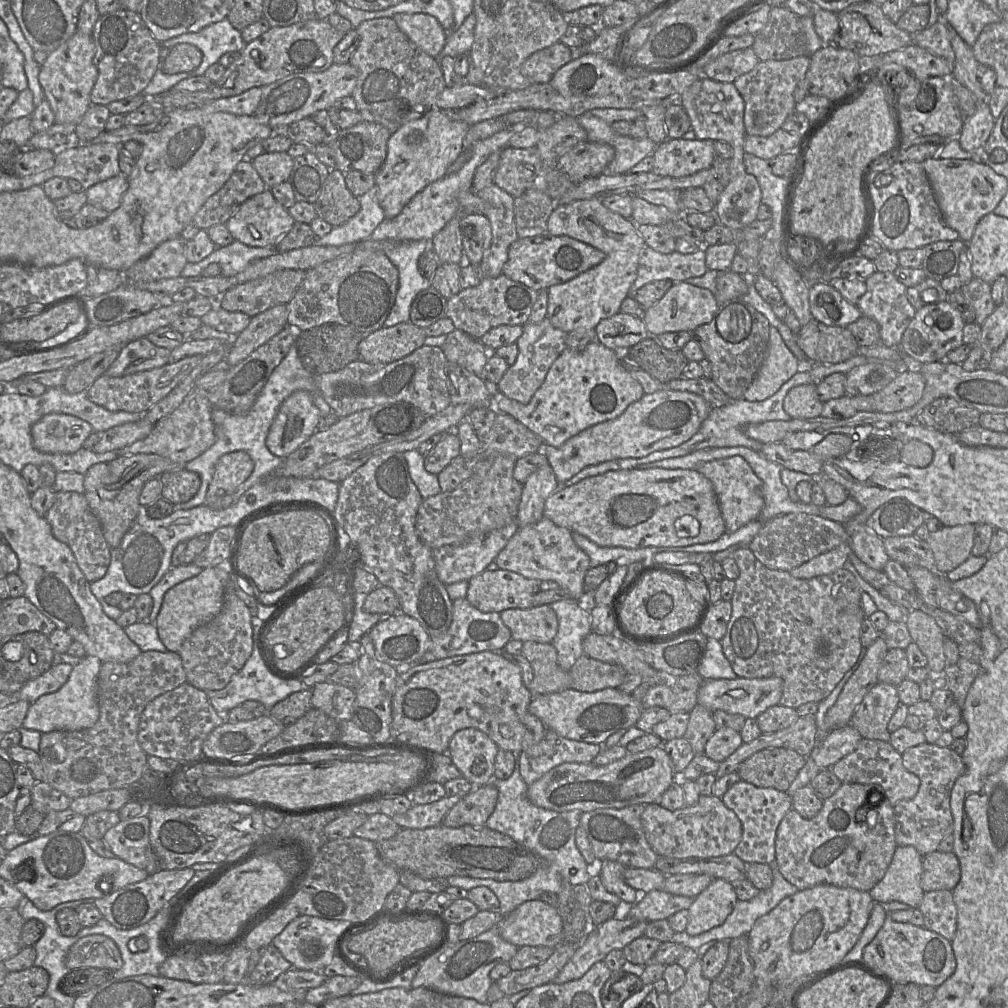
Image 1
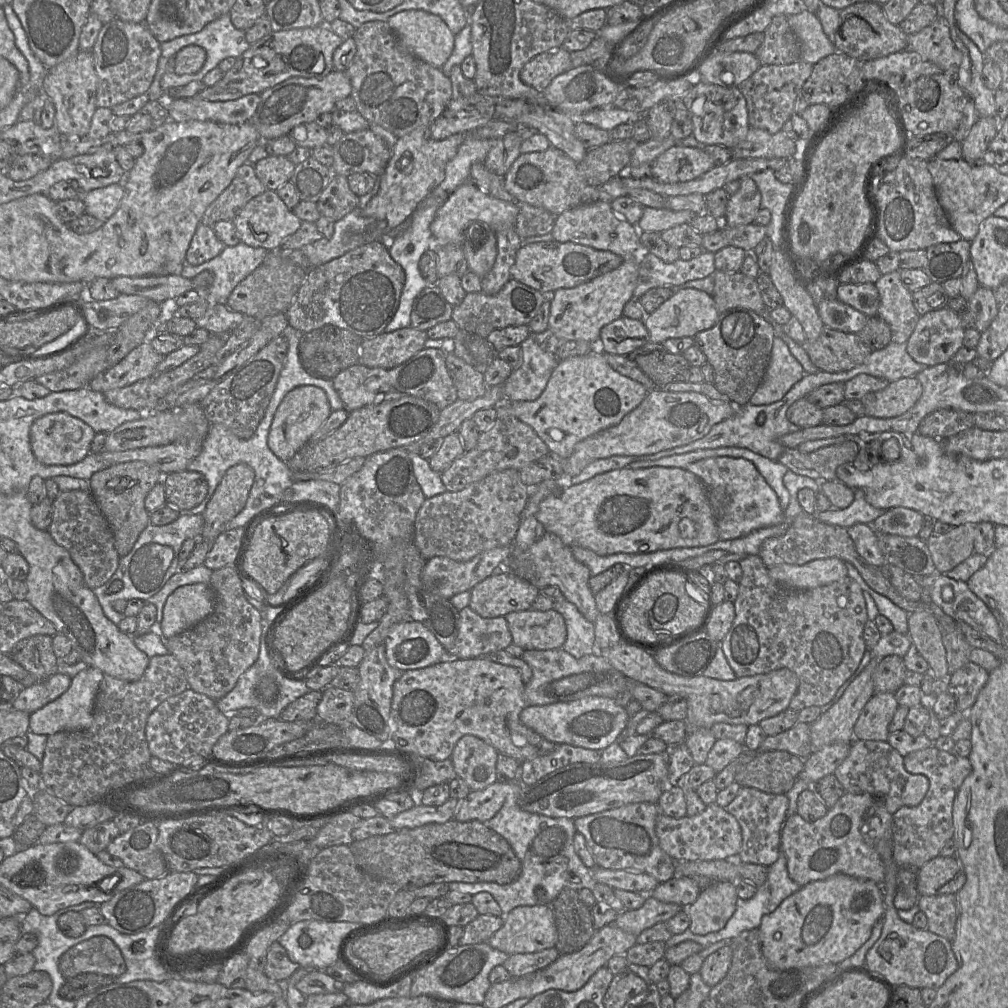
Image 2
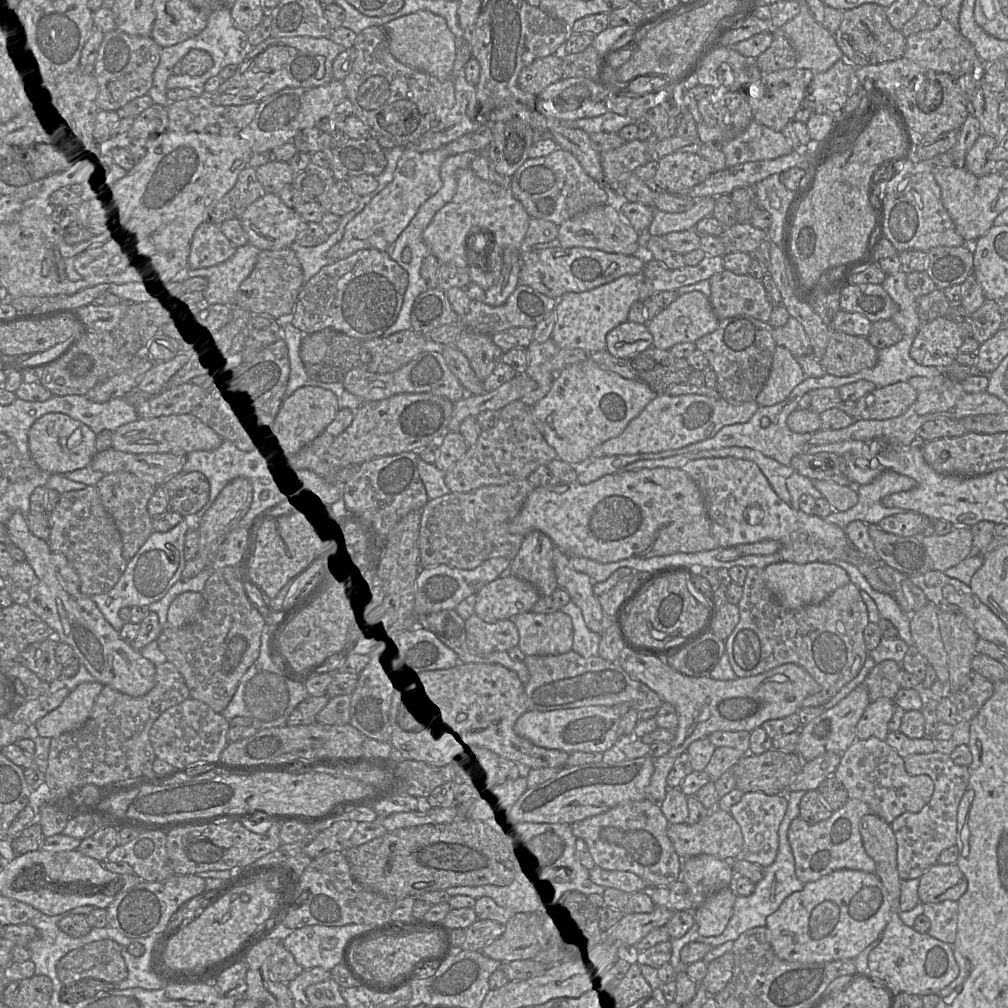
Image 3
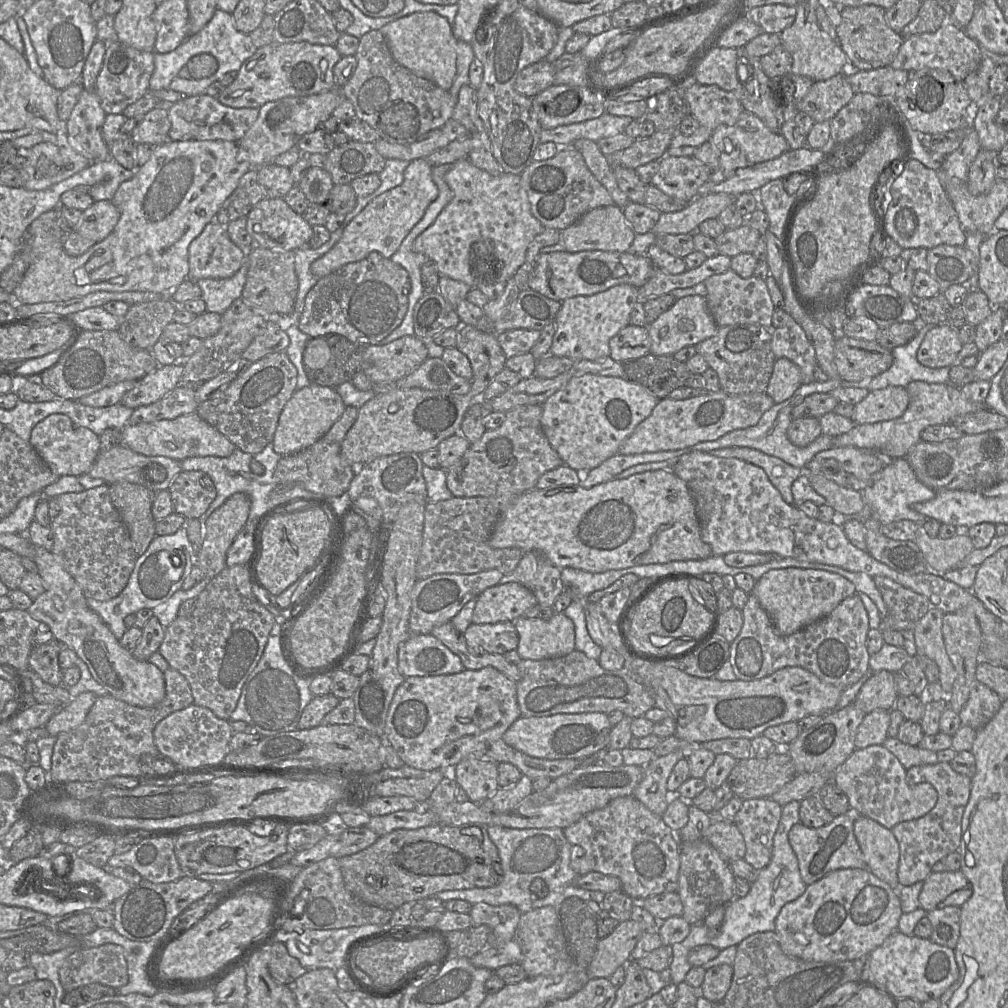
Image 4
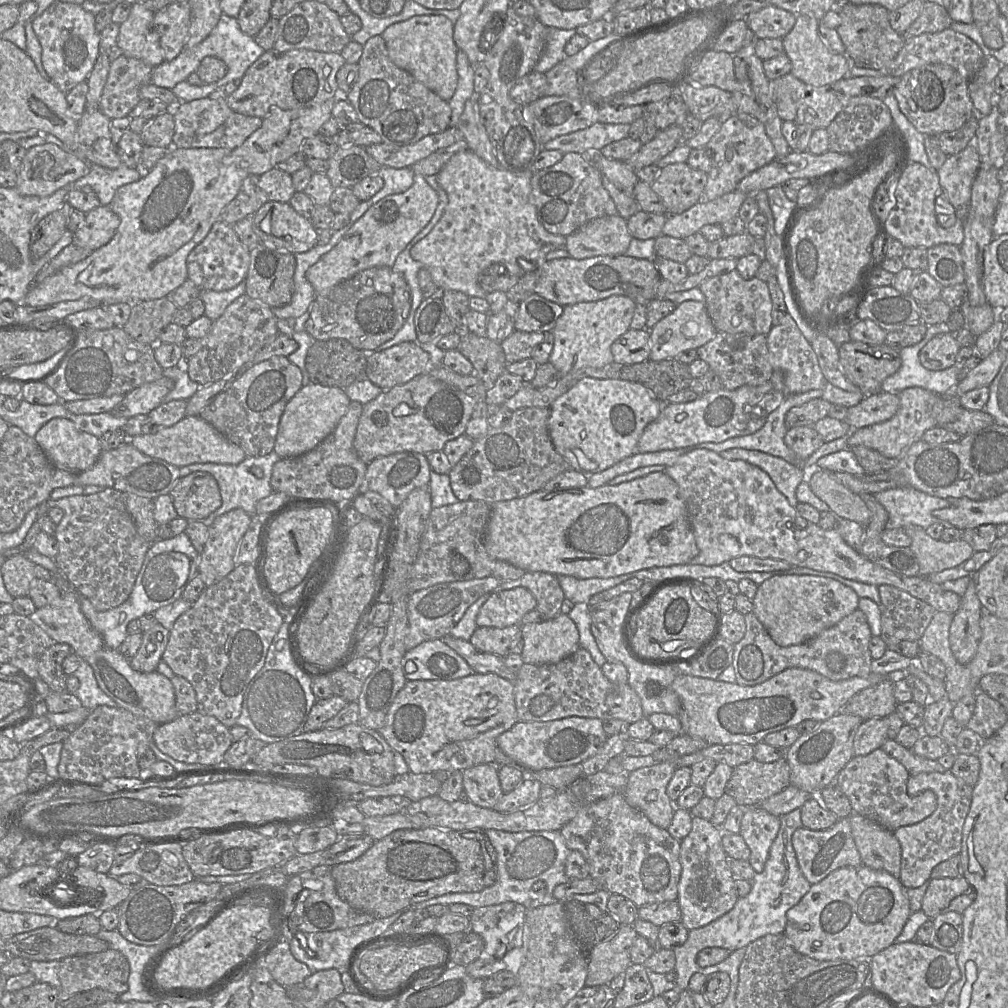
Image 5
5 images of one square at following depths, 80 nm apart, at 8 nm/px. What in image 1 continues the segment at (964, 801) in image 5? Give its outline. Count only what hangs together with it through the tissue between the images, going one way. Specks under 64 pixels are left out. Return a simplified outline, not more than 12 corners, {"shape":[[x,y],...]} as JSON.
{"shape":[[950,747],[902,754],[920,780],[894,806],[898,846],[922,855],[953,834],[952,788],[965,773]]}

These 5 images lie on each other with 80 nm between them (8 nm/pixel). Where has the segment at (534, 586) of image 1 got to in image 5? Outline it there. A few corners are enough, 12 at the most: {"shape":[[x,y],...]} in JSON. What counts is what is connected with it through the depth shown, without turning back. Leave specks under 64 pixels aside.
{"shape":[[523,586],[494,591],[481,606],[478,627],[520,624],[536,609]]}

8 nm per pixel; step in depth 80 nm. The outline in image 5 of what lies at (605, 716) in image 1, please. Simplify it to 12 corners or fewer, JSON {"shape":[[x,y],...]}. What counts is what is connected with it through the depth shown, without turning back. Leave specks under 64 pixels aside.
{"shape":[[601,719],[518,721],[496,743],[521,769],[579,764]]}

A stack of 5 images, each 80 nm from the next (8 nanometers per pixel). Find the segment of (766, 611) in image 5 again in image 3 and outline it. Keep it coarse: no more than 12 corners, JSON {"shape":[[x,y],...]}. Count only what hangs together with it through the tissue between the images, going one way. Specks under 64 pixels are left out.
{"shape":[[781,561],[763,569],[776,601],[798,609],[850,583],[832,563]]}

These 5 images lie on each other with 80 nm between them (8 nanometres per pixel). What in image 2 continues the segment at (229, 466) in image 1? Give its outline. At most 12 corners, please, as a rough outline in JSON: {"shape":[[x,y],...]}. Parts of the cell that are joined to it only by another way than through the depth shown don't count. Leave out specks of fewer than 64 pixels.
{"shape":[[225,472],[203,513],[199,540],[213,544],[244,509],[254,478]]}

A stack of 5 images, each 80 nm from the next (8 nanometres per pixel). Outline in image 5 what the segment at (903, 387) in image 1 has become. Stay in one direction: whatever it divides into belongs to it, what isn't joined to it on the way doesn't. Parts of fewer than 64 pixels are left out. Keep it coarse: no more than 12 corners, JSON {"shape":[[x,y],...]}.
{"shape":[[898,394],[866,395],[847,410],[846,422],[859,429],[891,419]]}

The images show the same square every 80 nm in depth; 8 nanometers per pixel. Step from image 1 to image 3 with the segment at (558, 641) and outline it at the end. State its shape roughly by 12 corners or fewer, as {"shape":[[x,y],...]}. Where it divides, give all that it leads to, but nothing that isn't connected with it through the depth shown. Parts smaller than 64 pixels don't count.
{"shape":[[573,602],[560,611],[573,624],[572,651],[599,654],[601,635],[591,631]]}

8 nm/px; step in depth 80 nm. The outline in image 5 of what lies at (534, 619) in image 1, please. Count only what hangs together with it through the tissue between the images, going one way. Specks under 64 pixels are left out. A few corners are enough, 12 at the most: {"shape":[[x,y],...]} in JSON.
{"shape":[[566,614],[520,628],[524,663],[557,663],[581,648]]}

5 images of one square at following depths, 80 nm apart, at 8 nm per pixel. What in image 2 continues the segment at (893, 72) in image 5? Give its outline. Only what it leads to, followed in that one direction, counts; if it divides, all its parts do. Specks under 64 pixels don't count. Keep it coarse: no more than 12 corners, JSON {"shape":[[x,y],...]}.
{"shape":[[944,17],[908,35],[908,48],[956,76],[962,53]]}

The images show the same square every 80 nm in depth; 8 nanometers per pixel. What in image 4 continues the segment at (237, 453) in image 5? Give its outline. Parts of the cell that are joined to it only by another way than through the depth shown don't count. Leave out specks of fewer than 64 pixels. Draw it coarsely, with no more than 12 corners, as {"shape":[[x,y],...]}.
{"shape":[[197,412],[121,429],[121,444],[182,462],[236,449]]}

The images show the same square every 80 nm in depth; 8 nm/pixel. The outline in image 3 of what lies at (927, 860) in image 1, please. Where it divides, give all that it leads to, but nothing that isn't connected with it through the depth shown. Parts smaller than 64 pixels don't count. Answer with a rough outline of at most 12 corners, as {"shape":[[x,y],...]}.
{"shape":[[936,863],[919,880],[922,904],[958,901],[968,886],[957,864]]}

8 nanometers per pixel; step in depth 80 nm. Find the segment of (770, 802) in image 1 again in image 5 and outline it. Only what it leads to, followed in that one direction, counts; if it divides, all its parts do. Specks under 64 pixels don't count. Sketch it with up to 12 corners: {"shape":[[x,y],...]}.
{"shape":[[759,806],[745,807],[740,835],[749,863],[763,871],[780,818]]}

